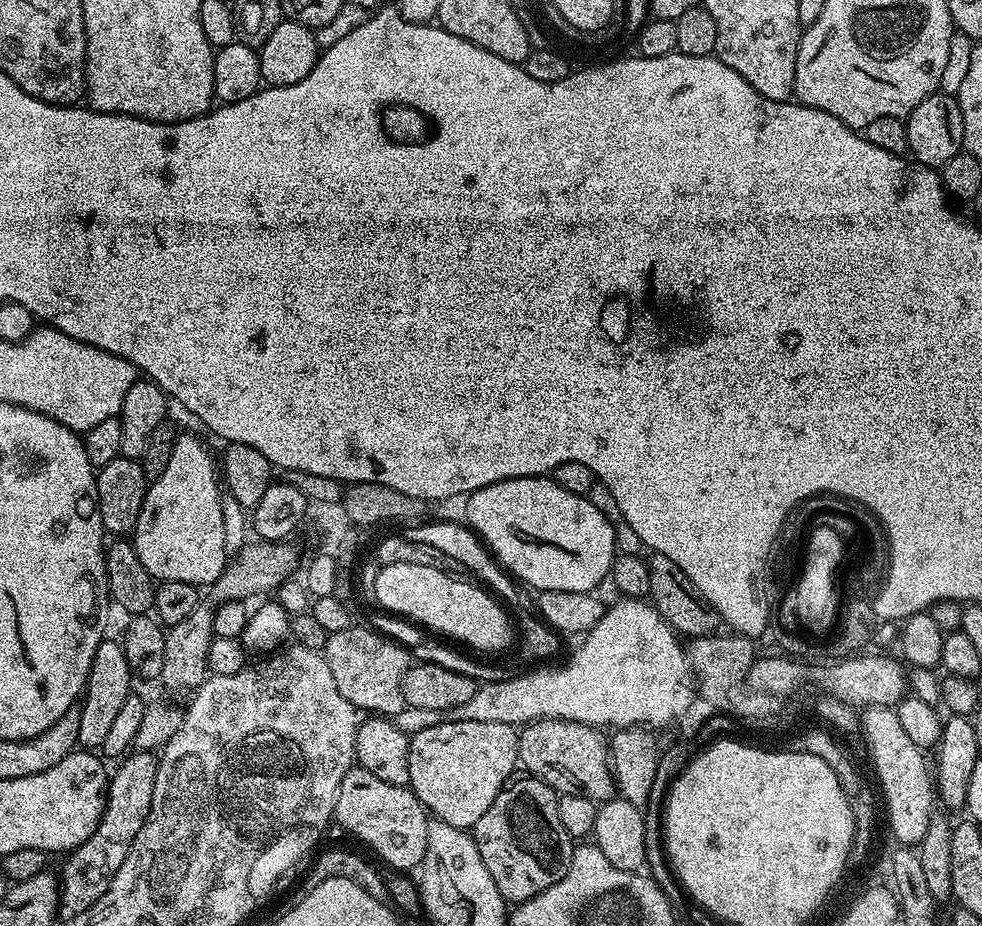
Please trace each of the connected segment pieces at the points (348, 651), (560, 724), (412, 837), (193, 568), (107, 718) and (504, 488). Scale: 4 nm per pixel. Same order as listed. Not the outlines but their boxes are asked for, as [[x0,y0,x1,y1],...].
[[322,624,410,718],[518,720,617,802],[334,766,430,871],[134,435,230,586],[78,638,134,749],[464,475,616,593]]

